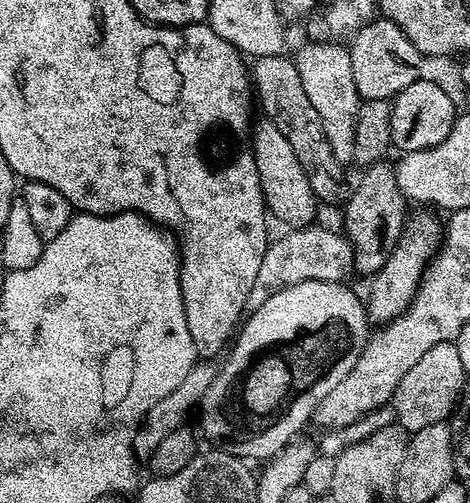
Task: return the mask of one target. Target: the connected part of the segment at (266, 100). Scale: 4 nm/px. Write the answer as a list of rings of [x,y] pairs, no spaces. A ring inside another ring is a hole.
[[[281,54],[255,58],[250,68],[255,99],[258,101],[259,107],[260,104],[264,107],[263,115],[266,119],[274,122],[274,126],[278,126],[278,130],[282,130],[282,134],[286,134],[288,140],[293,142],[317,140],[312,152],[305,151],[302,156],[304,167],[308,169],[310,190],[314,190],[317,201],[321,205],[343,206],[348,203],[350,191],[350,184],[344,181],[345,169],[332,157],[328,145],[320,142],[324,139],[322,118],[318,118],[318,110],[314,110],[314,105],[310,103],[310,98],[307,96],[305,88],[302,87],[302,74],[298,74],[295,59],[288,57],[287,60],[286,57],[287,55]]]

